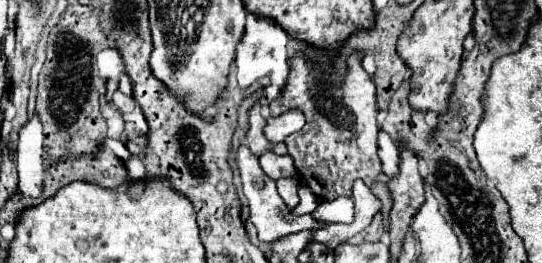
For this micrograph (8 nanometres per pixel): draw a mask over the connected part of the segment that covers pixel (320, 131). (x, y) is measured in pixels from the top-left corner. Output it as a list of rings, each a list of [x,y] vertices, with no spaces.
[[[298,51],[292,57],[292,65],[290,65],[290,75],[288,75],[288,83],[284,87],[284,91],[272,99],[268,103],[270,107],[270,115],[280,115],[284,113],[284,109],[290,107],[298,107],[304,111],[306,115],[306,125],[286,137],[286,145],[290,151],[290,157],[294,159],[294,165],[300,173],[300,183],[310,187],[312,193],[320,199],[320,201],[328,201],[328,199],[336,199],[340,195],[350,195],[352,193],[352,181],[354,179],[362,179],[366,185],[372,185],[376,181],[376,177],[382,173],[380,169],[380,159],[378,159],[378,143],[376,143],[376,135],[378,135],[378,123],[376,123],[376,87],[372,77],[364,71],[362,67],[362,59],[360,55],[354,51],[348,61],[346,61],[346,75],[344,81],[340,83],[340,87],[324,87],[324,81],[330,81],[328,75],[310,75],[310,69],[306,65],[304,53]]]

